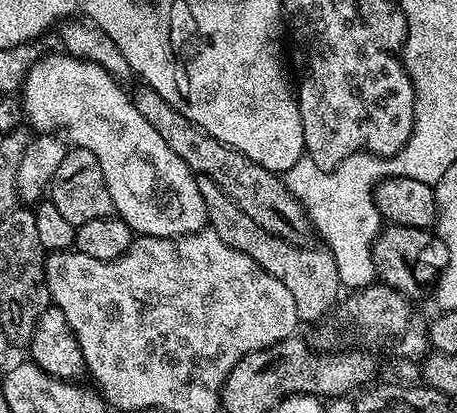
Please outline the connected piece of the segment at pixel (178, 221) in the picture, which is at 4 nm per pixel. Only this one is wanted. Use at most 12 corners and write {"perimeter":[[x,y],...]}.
{"perimeter":[[62,51],[21,90],[32,130],[92,151],[134,234],[204,228],[197,175],[103,67]]}

